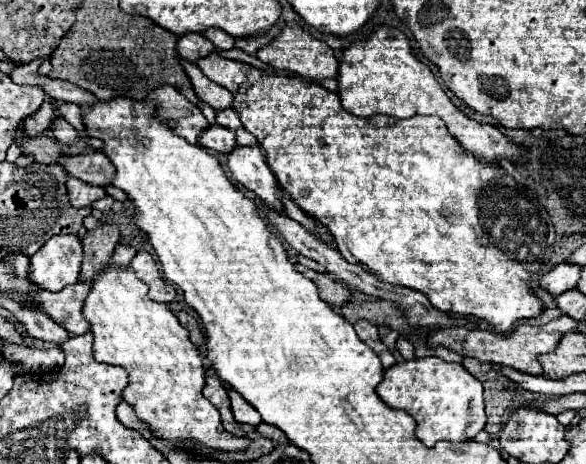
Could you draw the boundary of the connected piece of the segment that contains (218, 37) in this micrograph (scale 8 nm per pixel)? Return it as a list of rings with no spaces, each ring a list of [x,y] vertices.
[[[207,29],[203,35],[205,35],[217,49],[231,49],[231,47],[233,47],[233,37],[227,35],[227,33],[221,31],[221,29]]]

